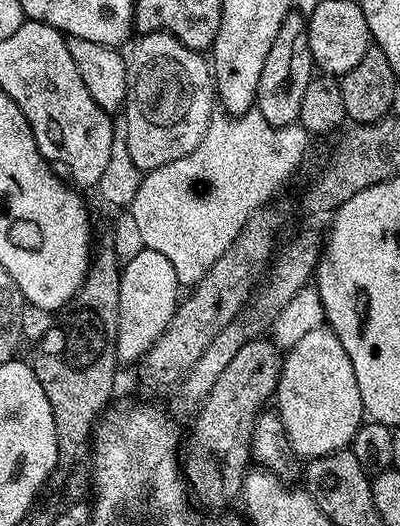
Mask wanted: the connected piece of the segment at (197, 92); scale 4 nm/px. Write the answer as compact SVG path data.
M144 34L137 40L139 42L135 44L134 51L126 58L124 125L132 164L136 164L138 170L149 172L164 164L172 164L172 160L188 156L188 152L200 144L210 119L216 113L216 87L211 63L207 59L205 62L202 59L205 57L199 51L188 48L171 34Z

